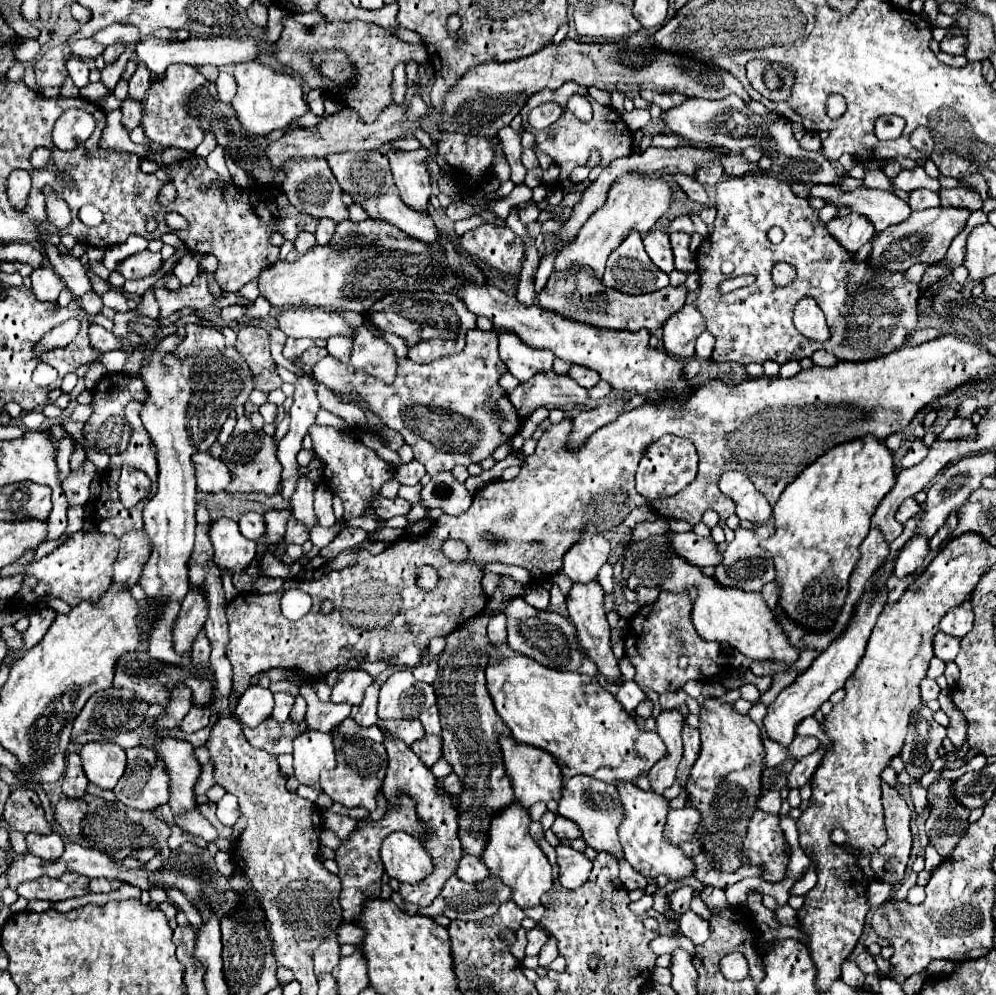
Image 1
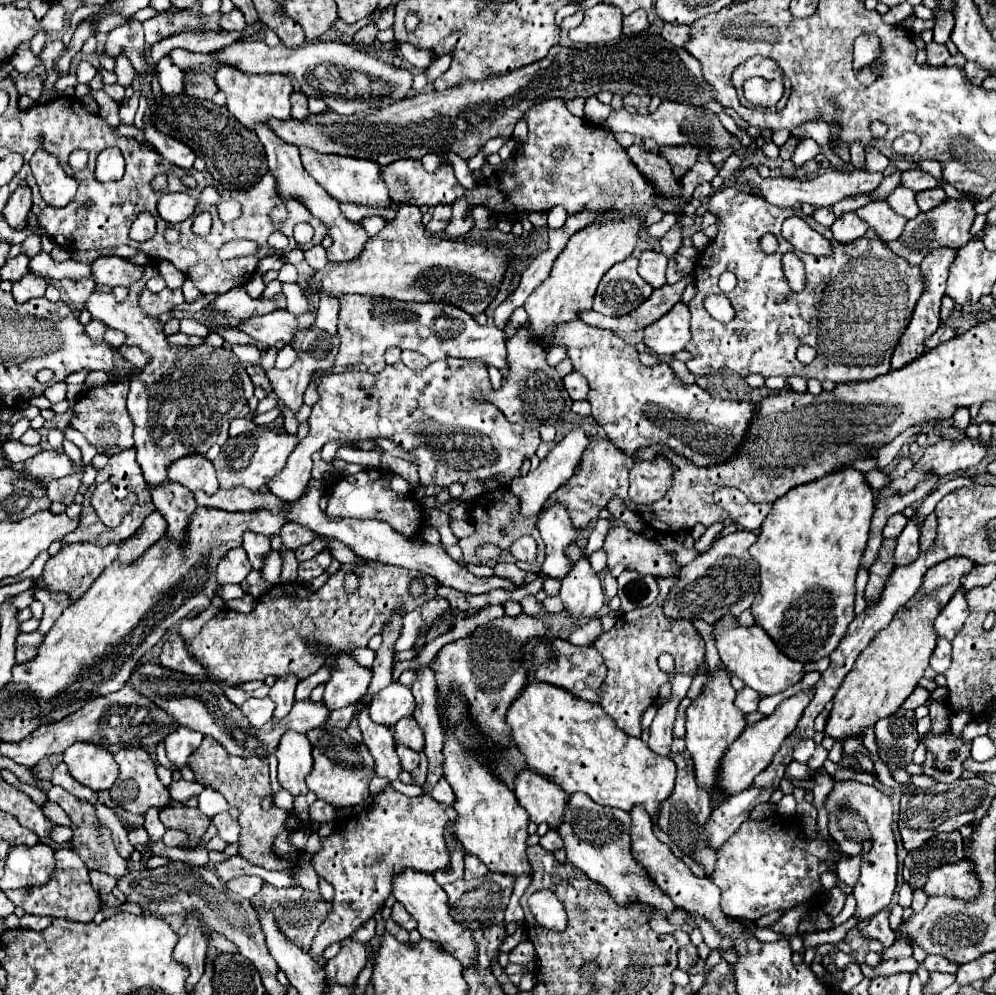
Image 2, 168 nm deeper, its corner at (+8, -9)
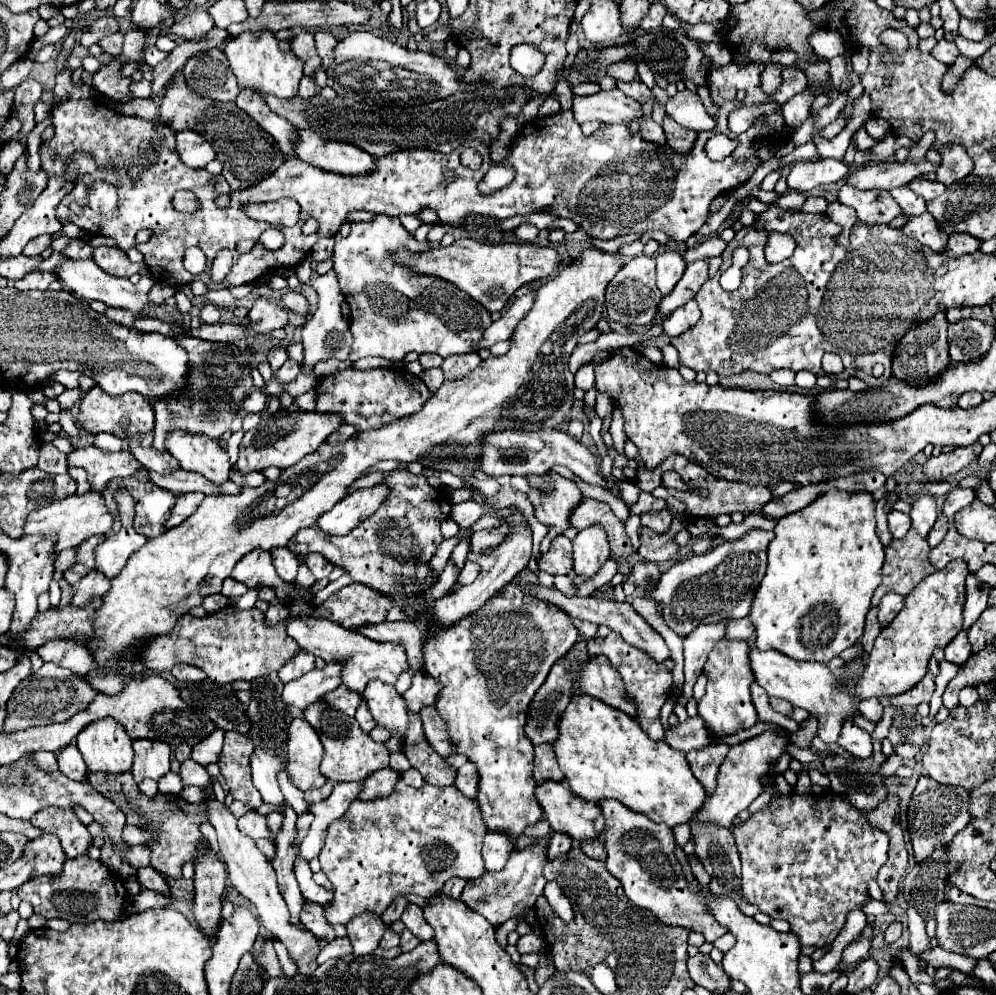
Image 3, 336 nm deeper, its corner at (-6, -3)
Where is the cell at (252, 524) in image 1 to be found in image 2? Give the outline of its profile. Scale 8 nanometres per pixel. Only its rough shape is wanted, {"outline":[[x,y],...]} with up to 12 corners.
{"outline":[[245,533],[243,547],[255,569],[263,567],[269,537]]}

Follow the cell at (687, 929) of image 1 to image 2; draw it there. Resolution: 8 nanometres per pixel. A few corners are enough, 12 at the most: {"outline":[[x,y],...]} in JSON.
{"outline":[[693,943],[679,949],[679,969],[697,963],[697,947]]}

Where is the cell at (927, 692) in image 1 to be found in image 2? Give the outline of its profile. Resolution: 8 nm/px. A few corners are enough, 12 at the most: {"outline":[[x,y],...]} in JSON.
{"outline":[[917,687],[907,701],[905,709],[915,711],[919,705],[925,705],[929,691]]}

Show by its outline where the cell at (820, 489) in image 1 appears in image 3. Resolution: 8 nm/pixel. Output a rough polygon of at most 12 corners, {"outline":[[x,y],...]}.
{"outline":[[871,493],[779,519],[757,649],[829,663],[881,583]]}

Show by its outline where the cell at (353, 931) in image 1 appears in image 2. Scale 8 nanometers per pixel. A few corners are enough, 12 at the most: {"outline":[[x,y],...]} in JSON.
{"outline":[[369,919],[357,933],[353,941],[369,943],[375,937],[375,919]]}

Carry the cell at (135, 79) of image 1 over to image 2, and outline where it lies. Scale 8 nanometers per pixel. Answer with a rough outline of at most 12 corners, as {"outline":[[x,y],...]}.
{"outline":[[117,57],[117,83],[131,87],[137,71],[131,61]]}

